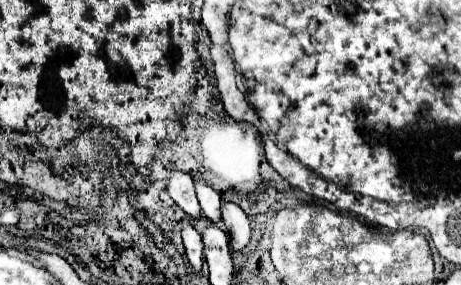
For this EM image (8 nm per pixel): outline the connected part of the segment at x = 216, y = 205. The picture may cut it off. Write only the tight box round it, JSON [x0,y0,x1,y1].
[196,182,222,224]

